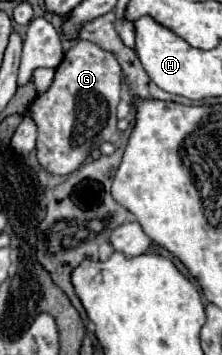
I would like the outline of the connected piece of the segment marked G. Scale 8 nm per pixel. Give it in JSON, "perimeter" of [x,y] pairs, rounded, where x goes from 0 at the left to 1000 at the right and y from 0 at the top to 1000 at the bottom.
{"perimeter":[[[360,110],[288,149],[234,245],[135,296],[171,352],[171,454],[207,482],[306,493],[378,459],[423,403],[532,397],[523,301],[541,290],[550,228],[550,189],[523,161],[405,115]]]}

